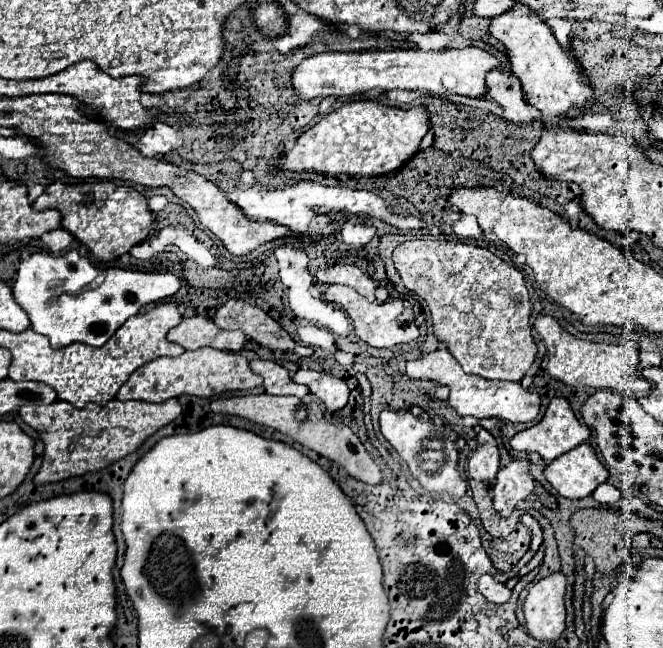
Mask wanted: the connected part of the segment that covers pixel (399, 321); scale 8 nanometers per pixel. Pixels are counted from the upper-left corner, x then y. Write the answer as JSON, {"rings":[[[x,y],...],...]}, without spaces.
{"rings":[[[332,284],[326,290],[326,300],[328,302],[336,302],[340,308],[344,308],[348,312],[348,316],[352,318],[354,324],[354,334],[366,342],[368,346],[374,348],[392,348],[396,344],[408,344],[414,342],[420,336],[418,326],[414,324],[414,314],[410,308],[404,306],[404,302],[400,298],[394,300],[386,300],[382,304],[378,302],[368,302],[364,296],[360,296],[356,290],[352,290],[350,286],[342,286],[342,284]]]}

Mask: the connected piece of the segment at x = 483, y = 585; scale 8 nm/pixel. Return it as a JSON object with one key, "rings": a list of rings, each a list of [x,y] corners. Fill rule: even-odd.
{"rings":[[[484,574],[480,580],[478,580],[478,590],[484,594],[484,598],[492,604],[504,604],[510,600],[510,588],[502,582],[498,582],[494,576],[490,574]]]}

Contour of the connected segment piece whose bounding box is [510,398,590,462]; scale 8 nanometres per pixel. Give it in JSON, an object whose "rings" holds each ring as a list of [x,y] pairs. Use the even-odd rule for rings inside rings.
{"rings":[[[552,398],[544,418],[538,424],[534,424],[532,428],[518,432],[510,440],[510,446],[512,446],[512,450],[518,450],[518,452],[538,452],[546,462],[552,462],[554,458],[572,450],[574,446],[584,444],[588,438],[590,438],[590,428],[578,422],[578,418],[574,416],[568,400],[566,398]]]}

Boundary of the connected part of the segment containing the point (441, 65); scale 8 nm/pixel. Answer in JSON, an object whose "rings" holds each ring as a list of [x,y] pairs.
{"rings":[[[460,48],[460,50],[436,50],[436,52],[426,52],[426,50],[370,50],[370,52],[324,52],[316,54],[312,58],[306,58],[296,72],[292,74],[292,86],[296,94],[302,100],[312,100],[316,96],[350,96],[350,94],[360,94],[372,88],[380,90],[422,90],[440,98],[448,98],[452,94],[460,96],[470,96],[478,98],[488,92],[486,88],[486,74],[494,68],[500,68],[500,62],[496,56],[492,56],[486,50],[480,48]]]}

